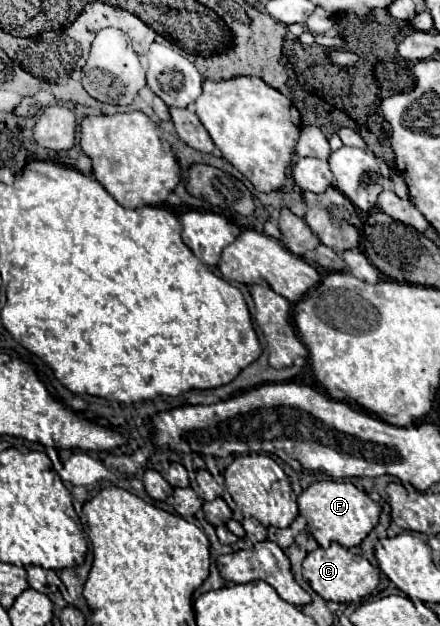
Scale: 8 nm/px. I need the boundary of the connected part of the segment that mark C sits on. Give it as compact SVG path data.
M331 542L329 548L317 548L307 554L303 560L303 578L321 598L331 602L359 602L379 584L379 572L367 562L367 558L351 554L337 542Z

